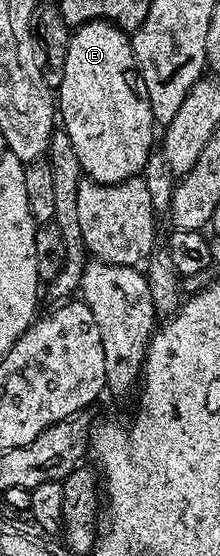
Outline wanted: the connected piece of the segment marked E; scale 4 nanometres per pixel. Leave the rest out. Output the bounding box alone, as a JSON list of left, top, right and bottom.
[58,20,158,184]

